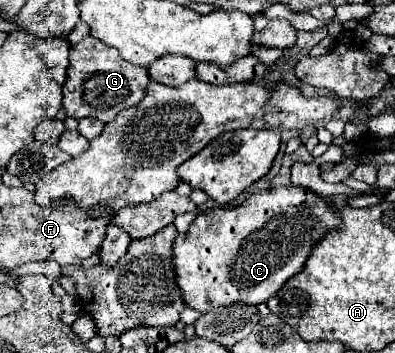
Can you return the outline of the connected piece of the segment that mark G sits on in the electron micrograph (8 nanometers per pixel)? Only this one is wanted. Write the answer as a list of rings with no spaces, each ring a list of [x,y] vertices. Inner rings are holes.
[[[84,37],[80,43],[70,47],[70,65],[68,65],[68,81],[64,85],[62,107],[70,117],[94,117],[102,123],[114,121],[114,117],[138,105],[146,93],[146,85],[150,81],[150,73],[142,65],[132,65],[118,57],[116,49],[102,45],[96,37]]]

